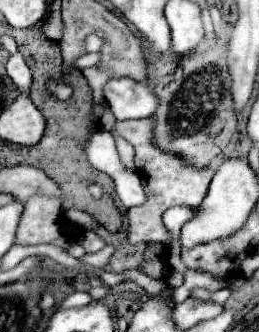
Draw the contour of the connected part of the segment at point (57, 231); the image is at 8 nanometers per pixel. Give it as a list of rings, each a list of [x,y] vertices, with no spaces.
[[[34,195],[26,201],[26,209],[20,219],[16,243],[36,245],[42,241],[54,241],[63,235],[58,217],[60,203],[50,195]]]

